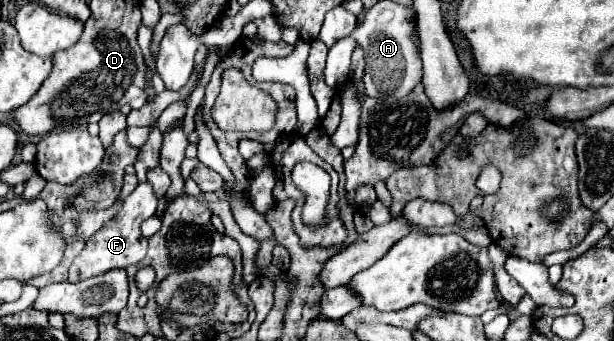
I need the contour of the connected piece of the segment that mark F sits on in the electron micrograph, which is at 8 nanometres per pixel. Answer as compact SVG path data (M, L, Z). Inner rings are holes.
M140 181L138 187L124 199L122 209L102 227L98 229L84 245L80 255L70 265L70 281L90 279L96 273L104 273L108 269L126 269L128 265L138 265L148 251L148 239L140 231L140 223L154 215L156 211L156 195L148 181Z

